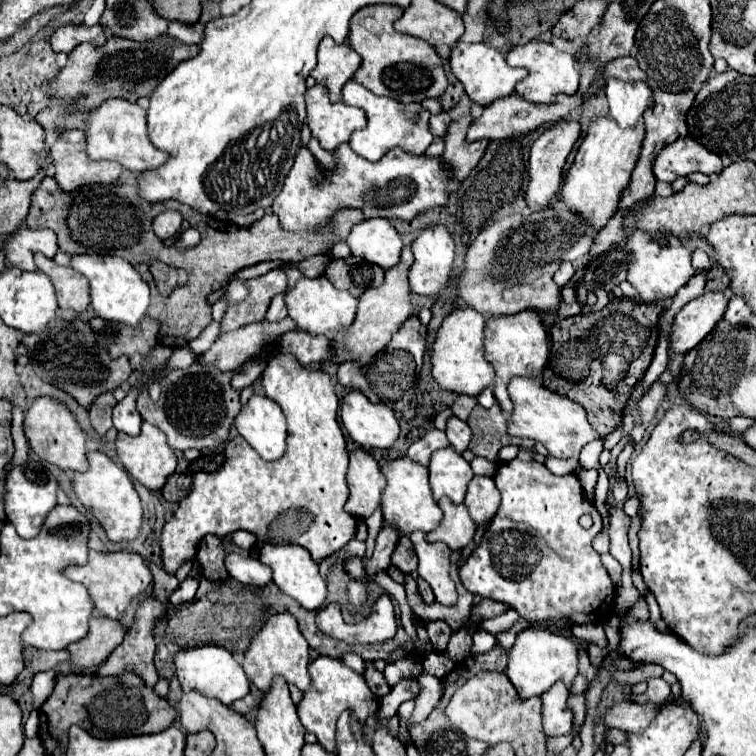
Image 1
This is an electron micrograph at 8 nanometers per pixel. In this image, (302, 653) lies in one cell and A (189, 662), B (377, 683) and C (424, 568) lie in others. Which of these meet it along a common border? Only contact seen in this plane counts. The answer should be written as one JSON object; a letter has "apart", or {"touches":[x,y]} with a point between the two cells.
{"A":{"touches":[246,674]},"B":"apart","C":"apart"}

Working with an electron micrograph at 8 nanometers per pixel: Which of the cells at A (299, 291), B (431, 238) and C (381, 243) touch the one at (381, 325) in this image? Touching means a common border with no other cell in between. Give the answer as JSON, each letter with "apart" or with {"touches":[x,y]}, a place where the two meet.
{"A":{"touches":[351,323]},"B":{"touches":[408,271]},"C":{"touches":[399,258]}}

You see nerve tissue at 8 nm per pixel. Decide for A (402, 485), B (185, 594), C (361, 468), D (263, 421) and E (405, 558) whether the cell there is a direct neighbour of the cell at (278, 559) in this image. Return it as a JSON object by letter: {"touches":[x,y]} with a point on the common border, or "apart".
{"A":"apart","B":"apart","C":"apart","D":"apart","E":"apart"}

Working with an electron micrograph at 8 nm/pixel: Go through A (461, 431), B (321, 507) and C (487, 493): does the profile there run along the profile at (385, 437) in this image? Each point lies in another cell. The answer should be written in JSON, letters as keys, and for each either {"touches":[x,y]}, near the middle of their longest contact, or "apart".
{"A":"apart","B":{"touches":[338,417]},"C":"apart"}

